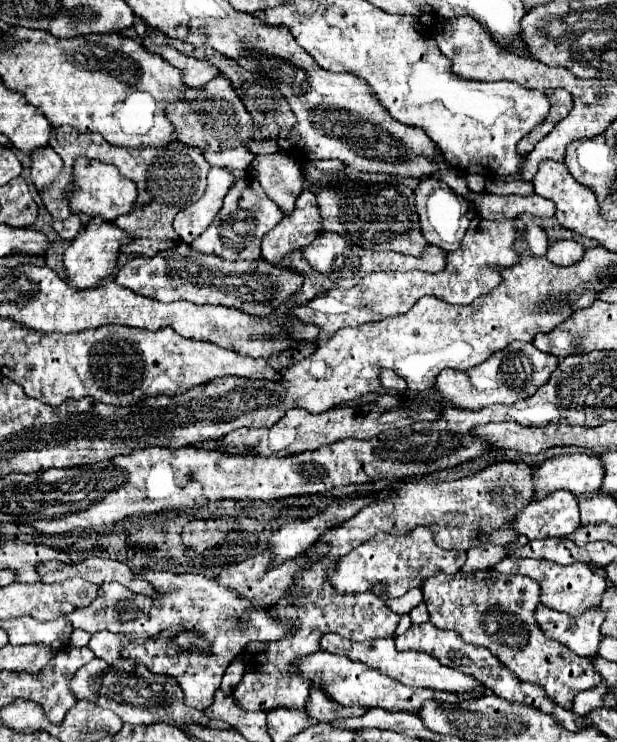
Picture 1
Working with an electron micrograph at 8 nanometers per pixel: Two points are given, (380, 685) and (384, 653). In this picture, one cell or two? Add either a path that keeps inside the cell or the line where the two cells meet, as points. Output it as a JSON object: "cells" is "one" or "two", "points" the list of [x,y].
{"cells":"two","points":[[321,649],[326,652],[343,654],[350,660],[363,662],[370,666],[370,668],[379,670],[383,675],[399,680],[406,686],[460,694]]}

